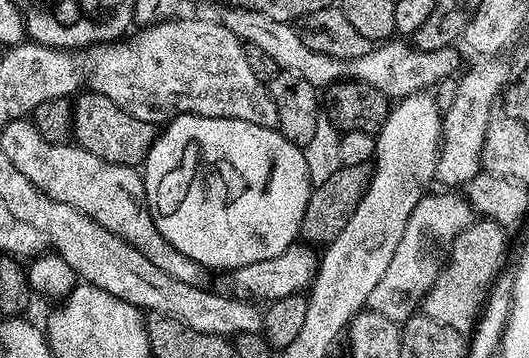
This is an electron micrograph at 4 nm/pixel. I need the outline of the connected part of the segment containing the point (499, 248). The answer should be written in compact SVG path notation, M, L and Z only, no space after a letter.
M478 218L469 224L450 245L448 259L437 282L426 291L426 299L420 305L424 315L444 326L452 326L452 330L457 332L473 333L483 314L494 279L506 261L506 236L507 229L494 220Z

